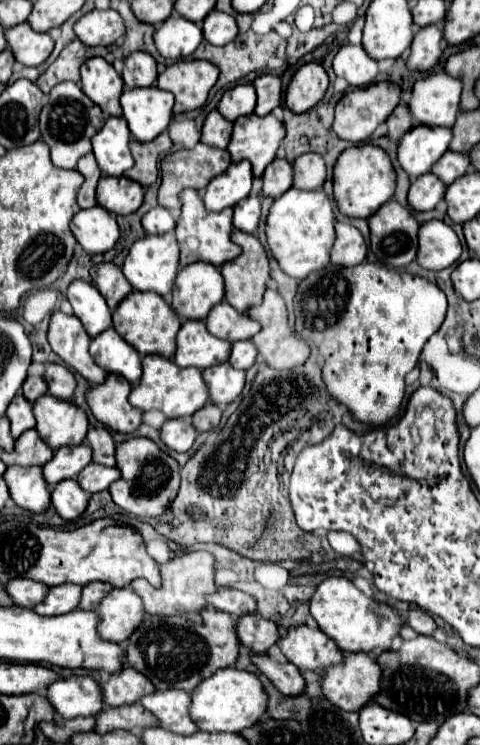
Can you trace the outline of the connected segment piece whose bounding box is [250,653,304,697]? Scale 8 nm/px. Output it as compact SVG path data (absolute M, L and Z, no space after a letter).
M266 653L250 655L250 663L256 665L258 671L264 673L282 695L296 697L304 691L304 677L292 663L278 663Z

